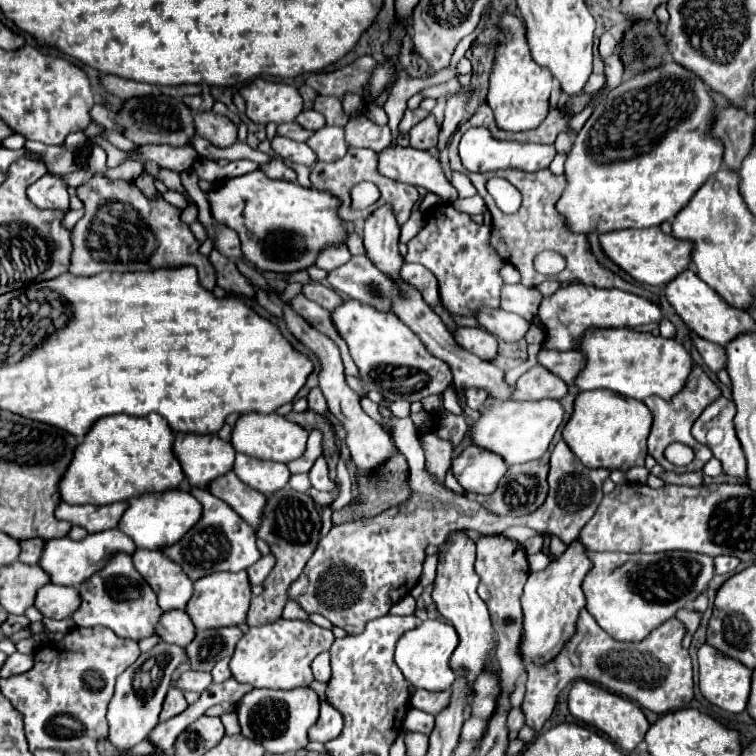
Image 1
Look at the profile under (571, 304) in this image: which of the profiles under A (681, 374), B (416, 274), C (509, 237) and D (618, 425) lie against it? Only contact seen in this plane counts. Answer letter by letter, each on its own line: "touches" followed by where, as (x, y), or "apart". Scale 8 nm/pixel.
A: touches (609, 326)
B: apart
C: touches (610, 288)
D: apart

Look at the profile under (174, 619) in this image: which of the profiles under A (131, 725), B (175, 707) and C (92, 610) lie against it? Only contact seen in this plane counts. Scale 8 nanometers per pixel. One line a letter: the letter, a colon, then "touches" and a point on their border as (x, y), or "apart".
A: touches (173, 643)
B: apart
C: touches (157, 622)

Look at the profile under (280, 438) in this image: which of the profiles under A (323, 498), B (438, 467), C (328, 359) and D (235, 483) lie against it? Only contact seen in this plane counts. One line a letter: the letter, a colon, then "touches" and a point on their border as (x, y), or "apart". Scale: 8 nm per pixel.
A: apart
B: apart
C: apart
D: apart

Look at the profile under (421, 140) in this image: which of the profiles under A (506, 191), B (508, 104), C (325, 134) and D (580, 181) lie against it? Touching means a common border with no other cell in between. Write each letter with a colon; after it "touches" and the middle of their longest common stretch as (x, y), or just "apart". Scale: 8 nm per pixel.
A: apart
B: apart
C: apart
D: apart

